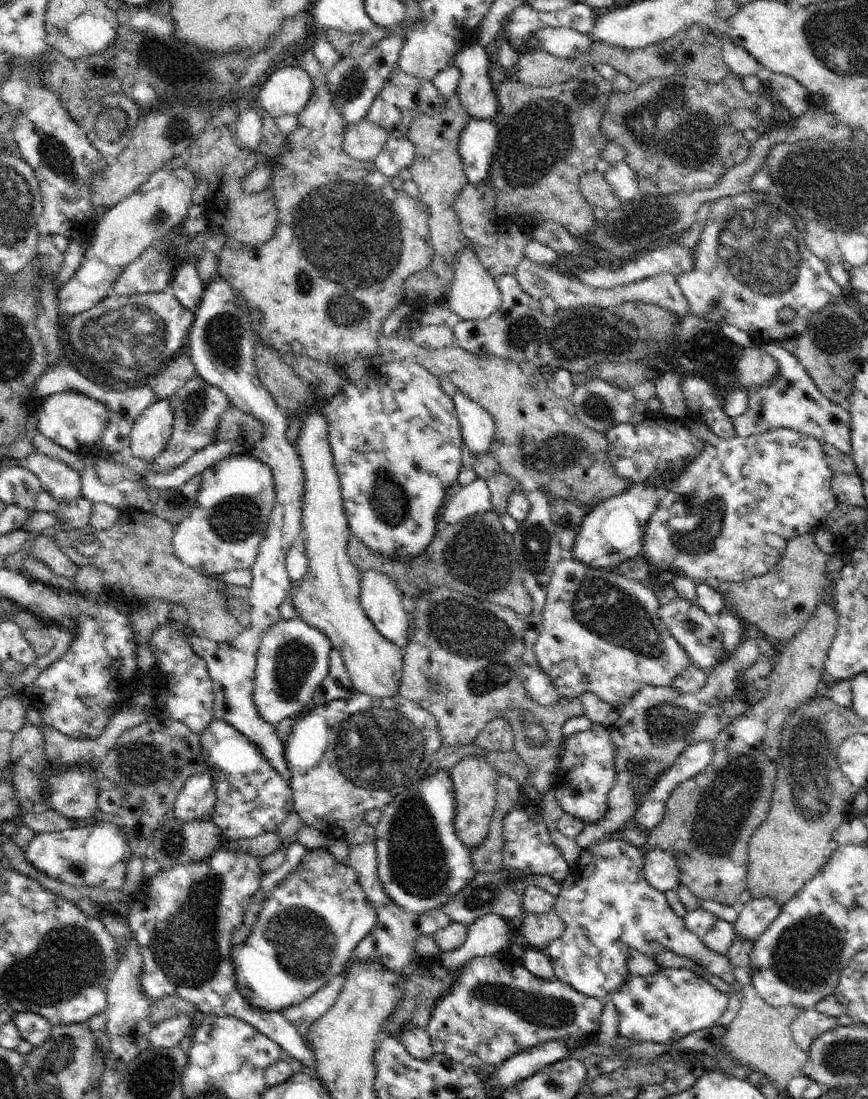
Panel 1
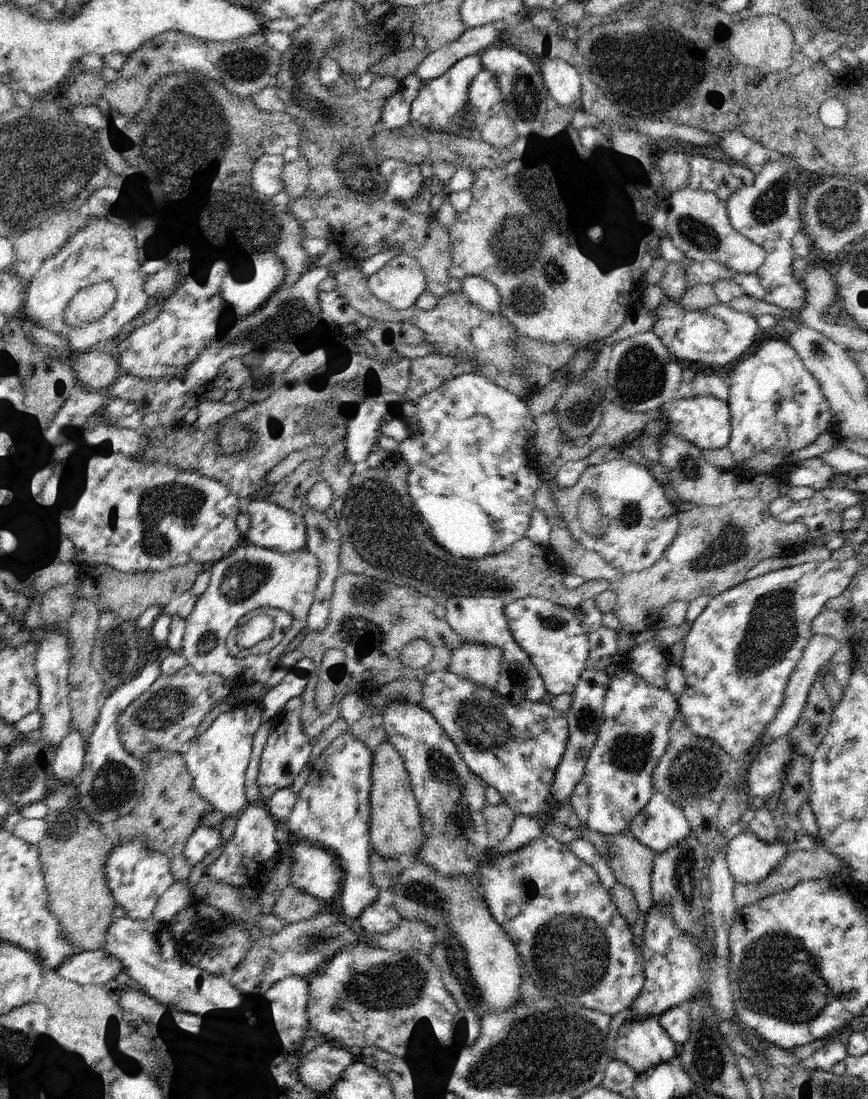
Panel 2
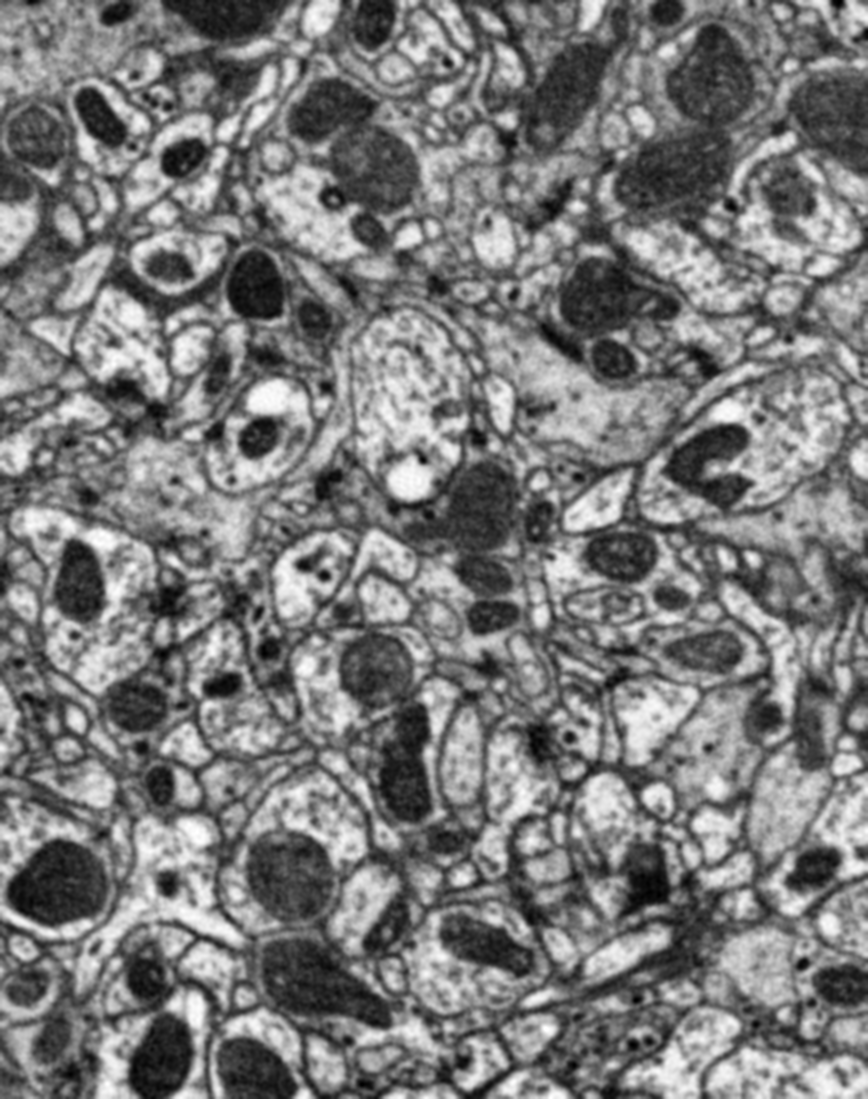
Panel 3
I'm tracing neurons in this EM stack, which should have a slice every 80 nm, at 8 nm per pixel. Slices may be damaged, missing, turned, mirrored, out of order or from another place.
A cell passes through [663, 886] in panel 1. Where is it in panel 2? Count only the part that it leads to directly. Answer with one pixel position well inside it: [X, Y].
[201, 840]

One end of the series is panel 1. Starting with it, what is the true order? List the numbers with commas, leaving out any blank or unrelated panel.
1, 3, 2

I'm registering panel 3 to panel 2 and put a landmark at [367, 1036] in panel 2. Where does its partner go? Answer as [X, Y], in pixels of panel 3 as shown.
[481, 992]

